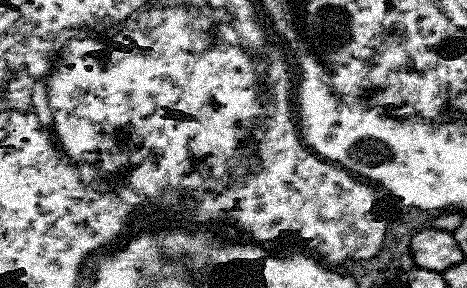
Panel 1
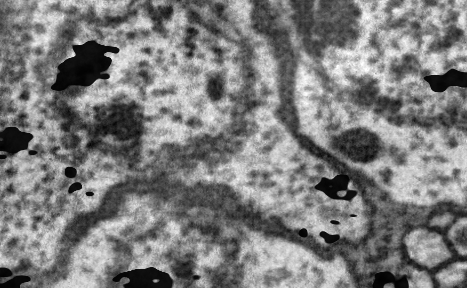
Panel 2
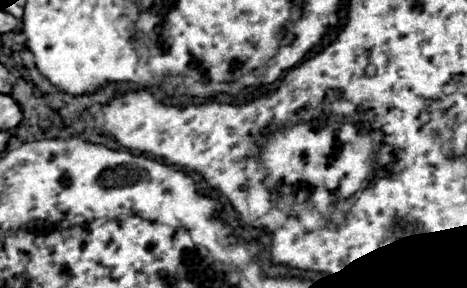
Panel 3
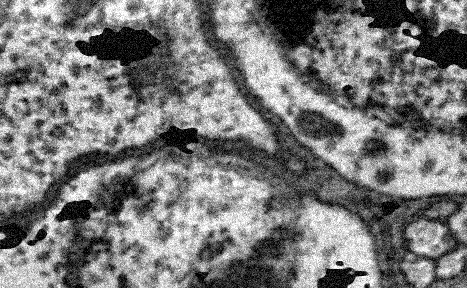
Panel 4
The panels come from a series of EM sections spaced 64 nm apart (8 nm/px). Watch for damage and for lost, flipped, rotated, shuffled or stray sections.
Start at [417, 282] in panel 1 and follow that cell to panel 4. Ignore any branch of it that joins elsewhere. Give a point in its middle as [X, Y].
[420, 273]

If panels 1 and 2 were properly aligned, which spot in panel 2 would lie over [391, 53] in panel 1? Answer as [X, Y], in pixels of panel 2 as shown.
[394, 51]

